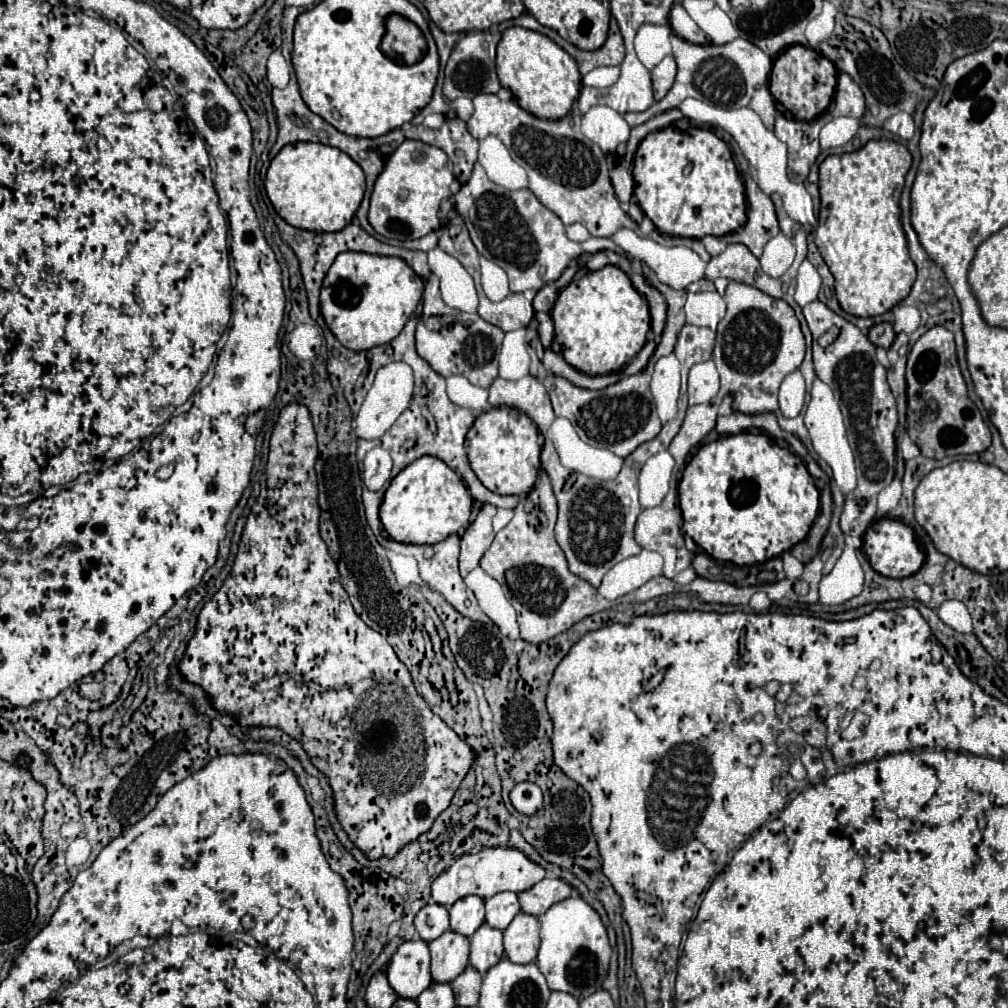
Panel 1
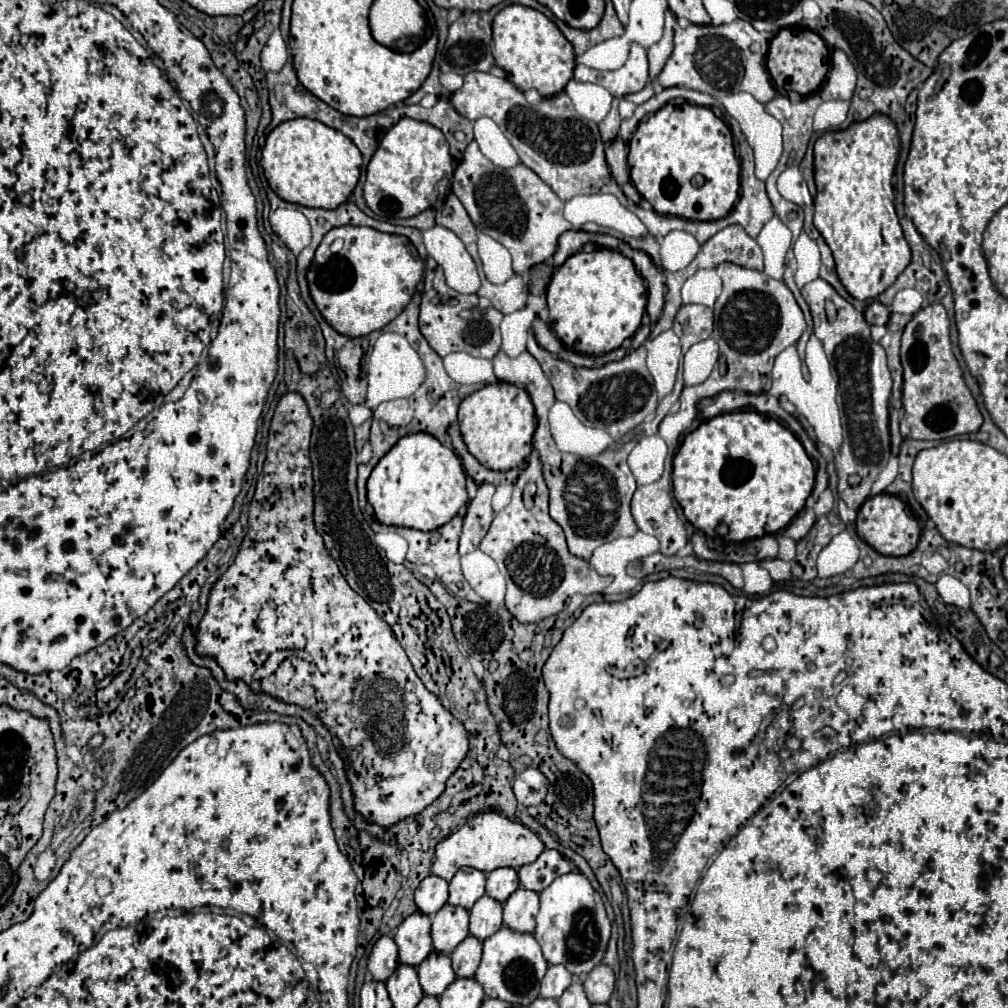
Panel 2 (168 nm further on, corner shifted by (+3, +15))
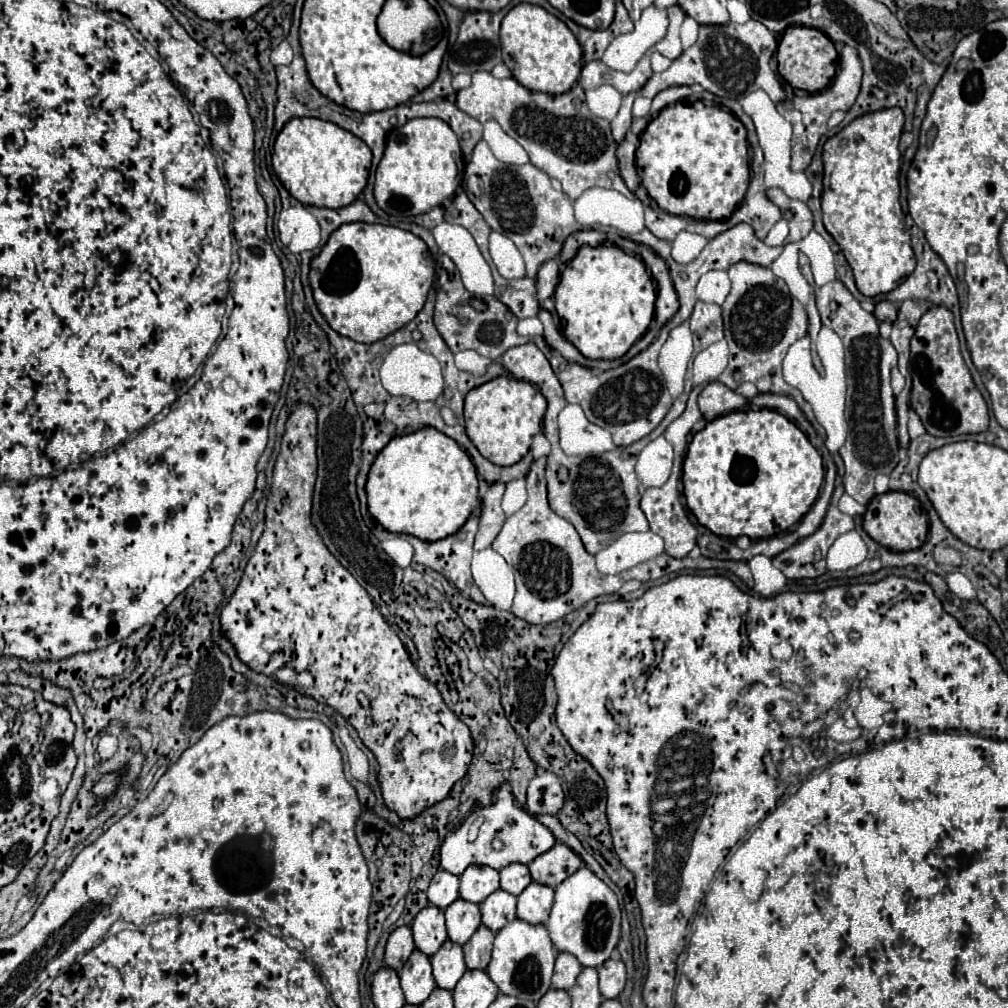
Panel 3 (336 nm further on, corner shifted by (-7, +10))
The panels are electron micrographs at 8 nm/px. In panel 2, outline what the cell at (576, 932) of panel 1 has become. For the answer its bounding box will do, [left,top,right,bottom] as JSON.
[534,870,610,974]

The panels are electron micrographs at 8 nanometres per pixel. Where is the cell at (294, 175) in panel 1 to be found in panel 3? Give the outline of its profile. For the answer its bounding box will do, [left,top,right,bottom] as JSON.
[272,117,372,209]

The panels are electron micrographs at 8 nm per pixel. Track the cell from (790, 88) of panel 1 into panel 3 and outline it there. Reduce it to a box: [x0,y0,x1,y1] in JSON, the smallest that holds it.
[776,25,838,93]

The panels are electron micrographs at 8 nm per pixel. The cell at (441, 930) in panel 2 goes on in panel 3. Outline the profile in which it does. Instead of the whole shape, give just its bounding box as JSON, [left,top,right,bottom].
[446,899,480,945]

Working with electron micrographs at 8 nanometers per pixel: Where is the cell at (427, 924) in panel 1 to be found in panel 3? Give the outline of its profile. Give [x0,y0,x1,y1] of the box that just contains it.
[428,869,458,909]

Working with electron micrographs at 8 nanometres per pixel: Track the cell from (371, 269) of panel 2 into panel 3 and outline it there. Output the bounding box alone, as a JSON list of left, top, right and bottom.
[308,221,434,343]

